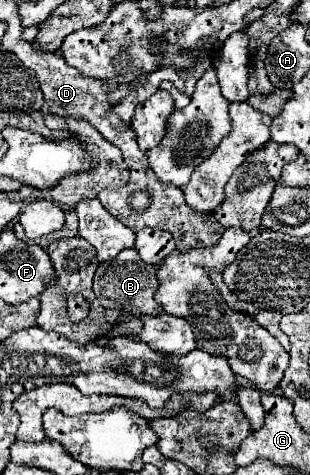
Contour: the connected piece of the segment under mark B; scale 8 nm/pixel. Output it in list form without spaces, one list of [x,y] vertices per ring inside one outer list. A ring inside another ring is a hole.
[[[135,249],[121,251],[115,259],[101,263],[95,271],[93,293],[97,295],[97,299],[101,301],[103,307],[135,311],[135,313],[143,313],[143,315],[159,315],[159,313],[163,313],[163,309],[155,301],[155,291],[157,291],[155,267],[149,263],[143,263]]]

